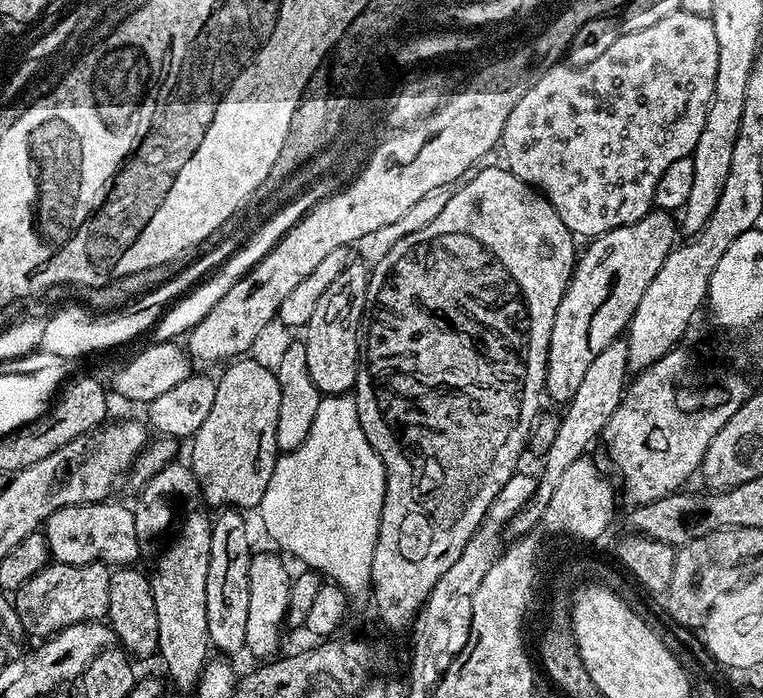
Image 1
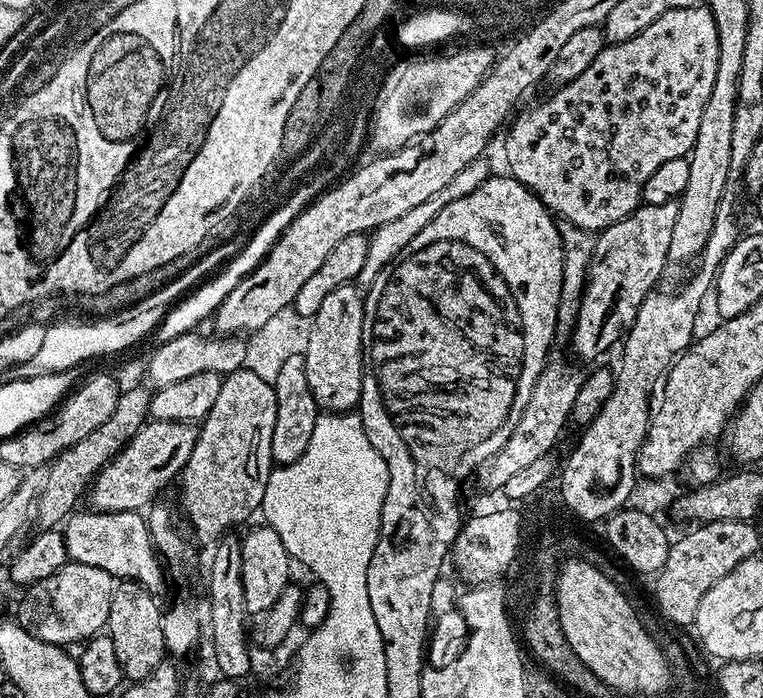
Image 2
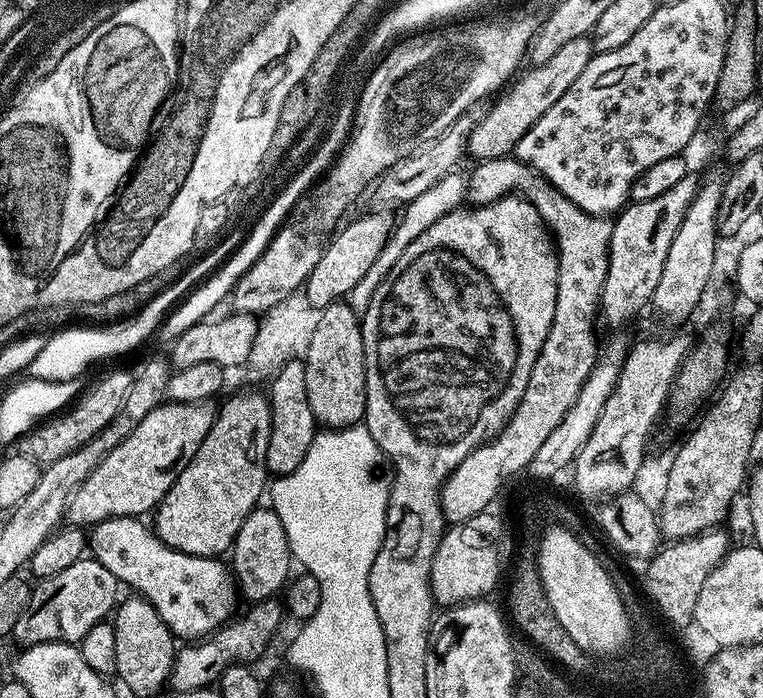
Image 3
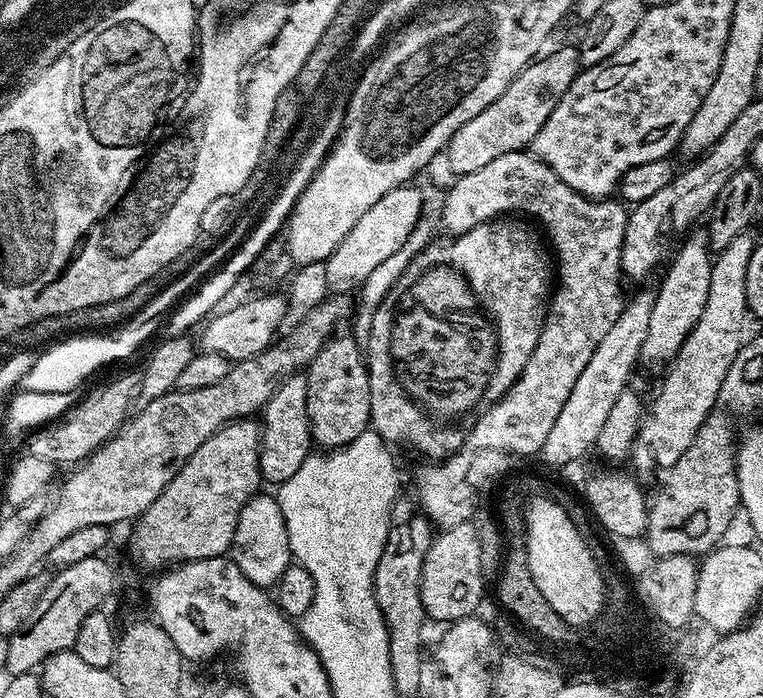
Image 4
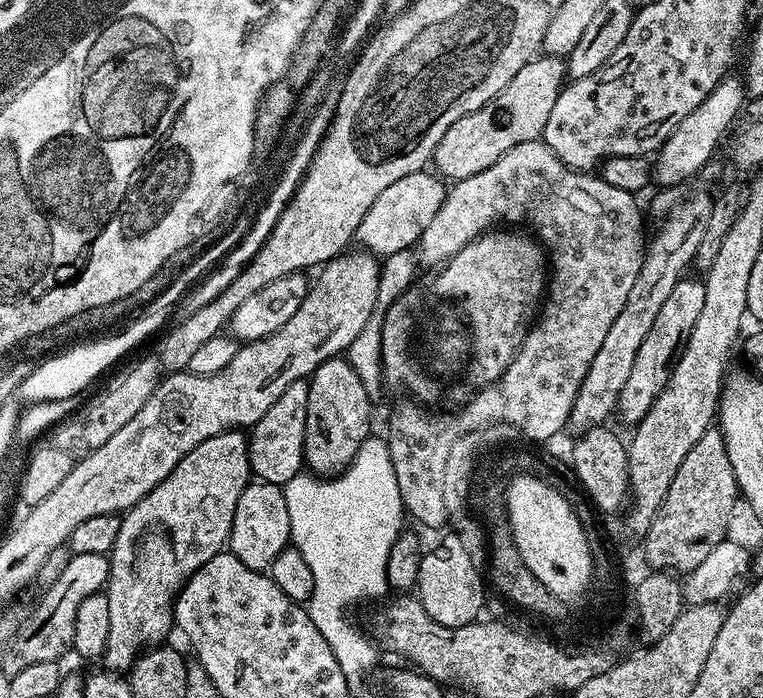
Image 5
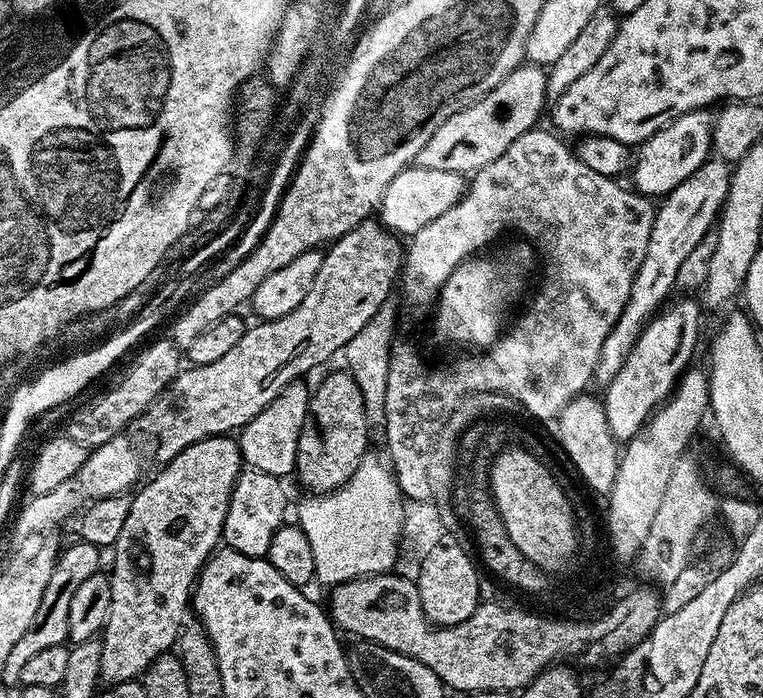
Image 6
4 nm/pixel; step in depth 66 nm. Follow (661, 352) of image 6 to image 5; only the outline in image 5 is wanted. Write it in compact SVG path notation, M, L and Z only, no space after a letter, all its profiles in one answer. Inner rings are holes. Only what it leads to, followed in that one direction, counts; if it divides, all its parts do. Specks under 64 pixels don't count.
M681 278L670 290L662 310L658 310L658 318L654 318L654 326L650 326L650 334L646 334L642 346L638 346L638 355L634 357L634 367L626 377L626 386L616 403L616 412L629 426L639 424L641 418L654 406L658 394L666 386L672 373L672 366L676 359L686 350L686 342L694 330L694 322L698 322L698 314L702 311L702 302L706 302L706 290L703 279L688 280Z

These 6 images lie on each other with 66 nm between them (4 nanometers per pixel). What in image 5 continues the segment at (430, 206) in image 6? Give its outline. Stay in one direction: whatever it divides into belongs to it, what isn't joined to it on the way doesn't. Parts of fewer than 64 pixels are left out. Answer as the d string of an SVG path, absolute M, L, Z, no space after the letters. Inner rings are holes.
M428 170L406 174L406 178L398 178L398 182L386 186L374 198L374 206L366 210L366 218L362 218L356 231L355 239L364 247L361 249L377 258L387 258L419 245L426 226L430 226L434 214L438 214L438 206L442 206L445 191L445 181Z

